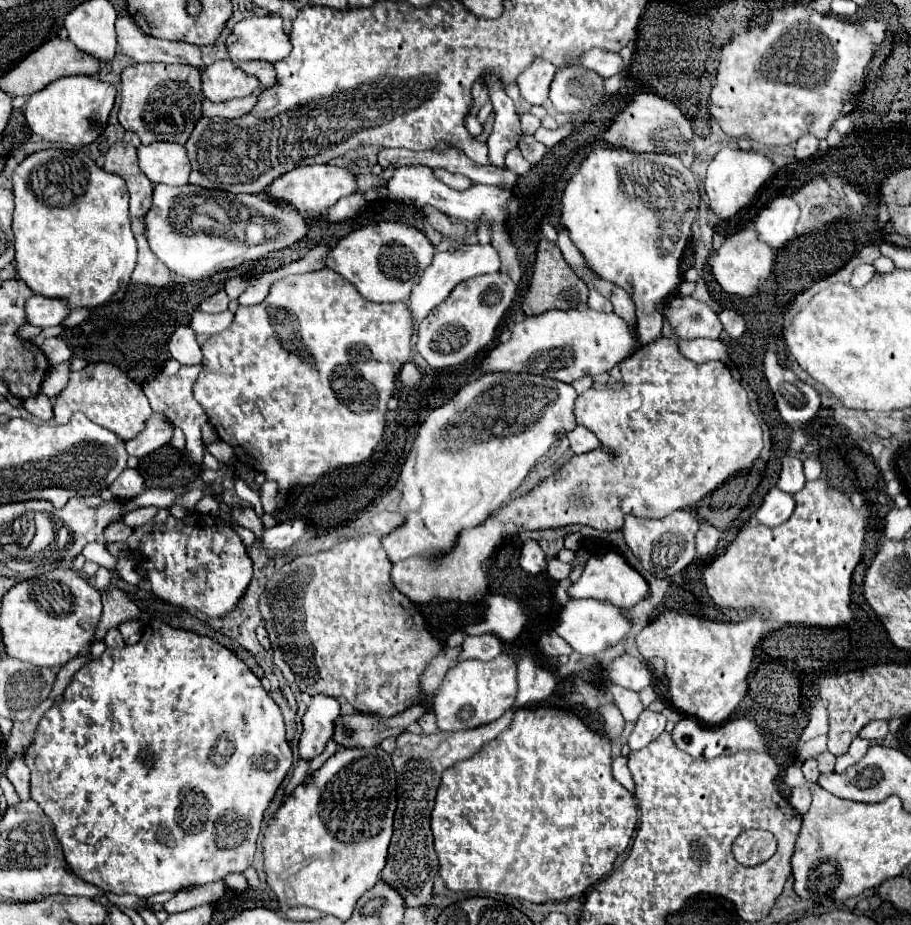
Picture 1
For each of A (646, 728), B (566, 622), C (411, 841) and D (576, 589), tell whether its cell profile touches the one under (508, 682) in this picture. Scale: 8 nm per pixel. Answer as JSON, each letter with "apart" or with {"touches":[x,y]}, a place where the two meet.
{"A":"apart","B":"apart","C":{"touches":[476,727]},"D":"apart"}

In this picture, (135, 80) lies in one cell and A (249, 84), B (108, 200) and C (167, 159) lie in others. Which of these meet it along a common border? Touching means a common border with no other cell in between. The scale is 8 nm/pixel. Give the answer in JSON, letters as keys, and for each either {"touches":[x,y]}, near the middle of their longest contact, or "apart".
{"A":{"touches":[201,83]},"B":"apart","C":{"touches":[164,141]}}

